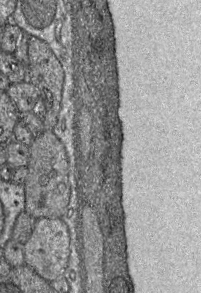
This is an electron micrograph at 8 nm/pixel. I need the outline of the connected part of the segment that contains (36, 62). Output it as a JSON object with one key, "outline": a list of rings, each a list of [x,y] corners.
{"outline":[[[35,36],[28,40],[28,78],[44,101],[43,130],[52,130],[60,110],[64,72],[49,46]]]}

